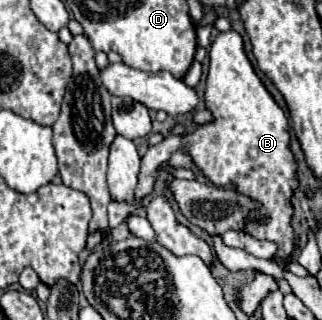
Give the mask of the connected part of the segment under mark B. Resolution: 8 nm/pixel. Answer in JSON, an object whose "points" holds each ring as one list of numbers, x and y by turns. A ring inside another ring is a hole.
{"points":[[230,30,218,34,210,48,210,70,206,78,204,102,212,112,212,122,200,124,186,136,166,136,160,144,148,148,146,156,142,158,136,196,144,198,152,190,158,176,156,170,170,158,170,154,178,150,186,152,212,184,234,184,238,194,244,194,260,204,258,210,248,214,244,232,256,240,274,242,278,252,272,260,284,268,294,250,294,230,290,224,294,206,290,200,298,188,298,164,290,150,288,118,256,76,250,60,244,54,242,36,238,32],[262,218,268,218,268,222,260,224]]}

